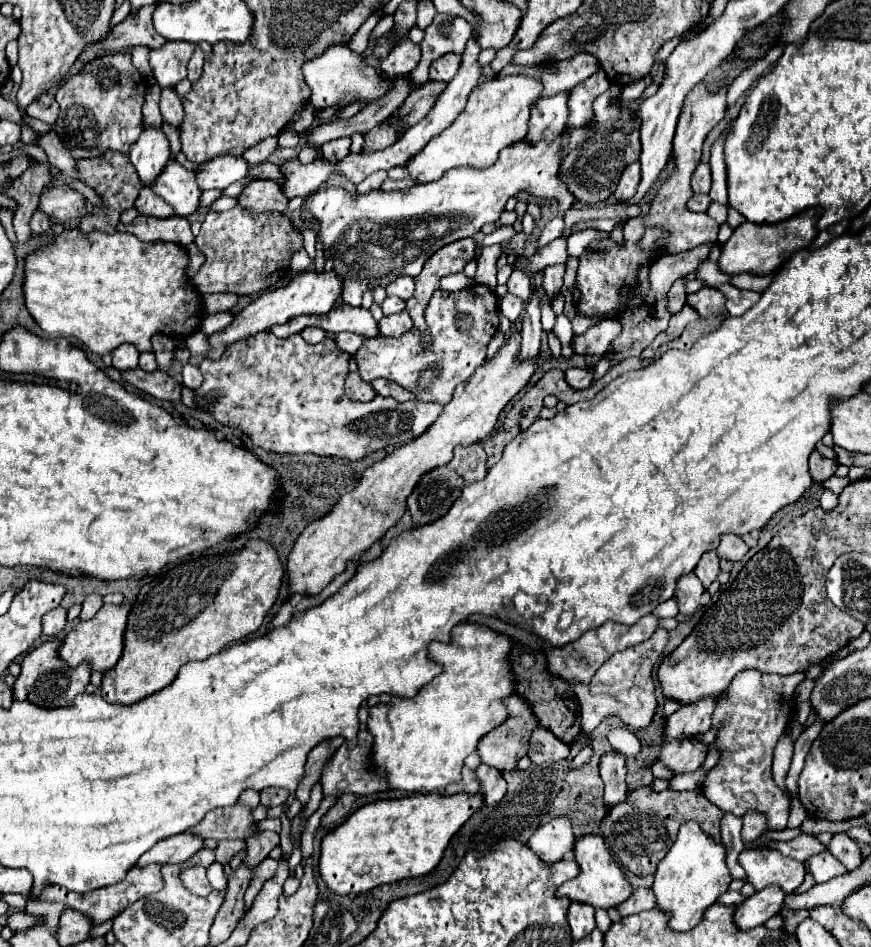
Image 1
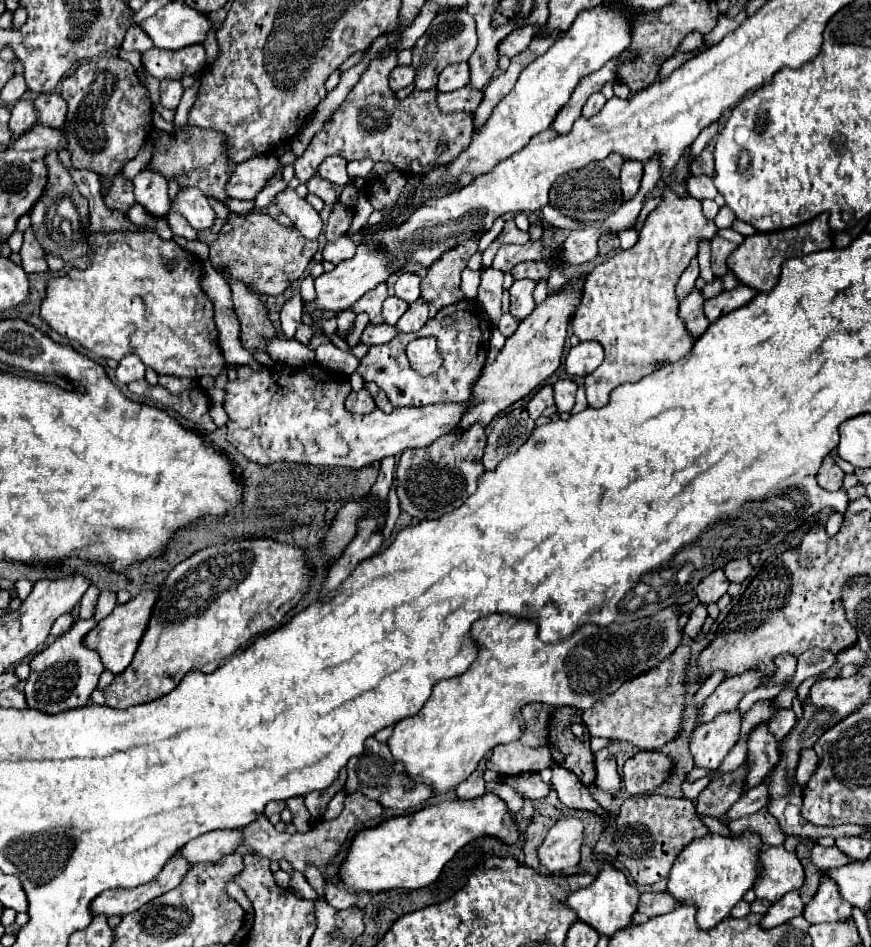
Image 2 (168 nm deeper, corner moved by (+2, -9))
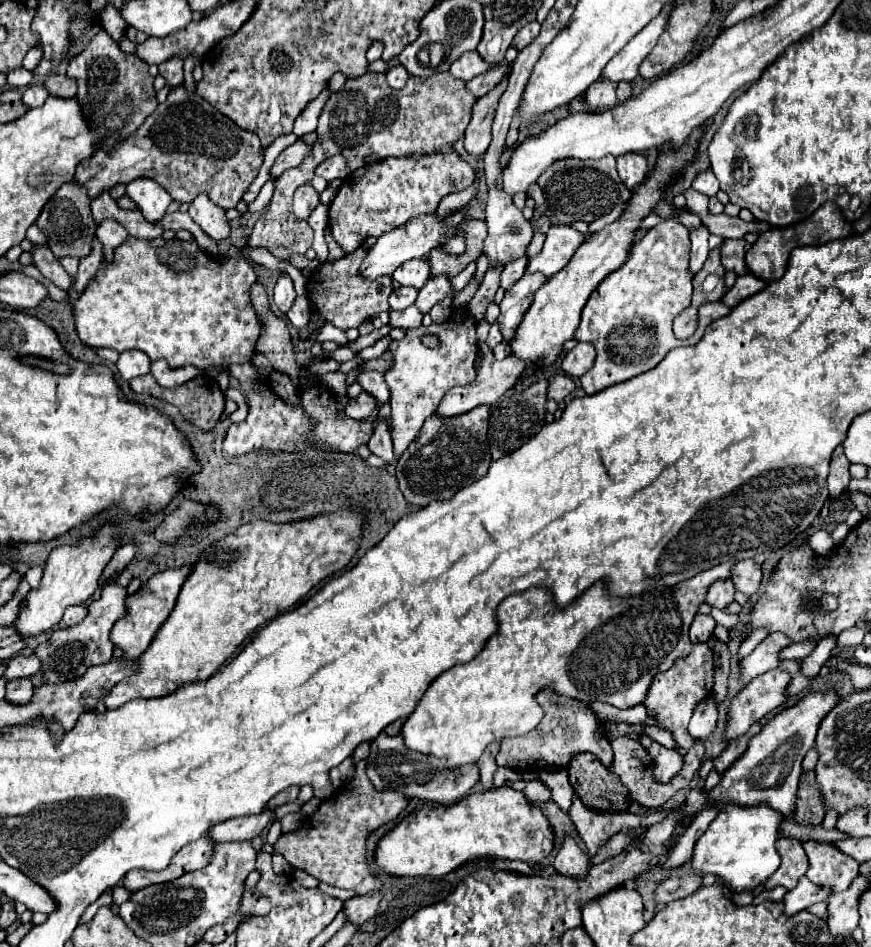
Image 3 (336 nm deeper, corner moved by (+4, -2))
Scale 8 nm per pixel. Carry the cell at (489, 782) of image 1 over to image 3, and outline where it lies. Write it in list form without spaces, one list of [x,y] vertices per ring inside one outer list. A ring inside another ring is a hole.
[[[529,780],[525,782],[525,788],[523,788],[523,794],[529,802],[547,802],[551,800],[551,792],[545,788],[545,784],[541,784],[539,780]]]

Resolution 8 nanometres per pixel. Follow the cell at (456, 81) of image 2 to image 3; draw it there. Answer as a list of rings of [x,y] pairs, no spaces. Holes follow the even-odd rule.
[[[469,52],[469,54],[463,54],[461,58],[457,58],[451,68],[449,68],[449,74],[453,78],[459,78],[463,82],[469,82],[471,78],[483,74],[485,70],[489,70],[491,66],[477,54],[477,52]]]

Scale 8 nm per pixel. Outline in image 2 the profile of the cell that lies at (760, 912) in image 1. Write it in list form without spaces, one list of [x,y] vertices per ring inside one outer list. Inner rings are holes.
[[[791,891],[791,893],[787,893],[783,899],[779,899],[777,903],[773,903],[773,905],[769,907],[767,915],[765,915],[763,921],[761,921],[761,927],[763,927],[763,929],[773,929],[773,927],[777,927],[777,925],[783,925],[783,923],[787,923],[789,919],[803,915],[803,909],[805,909],[805,903],[801,901],[799,893],[797,893],[797,891]]]

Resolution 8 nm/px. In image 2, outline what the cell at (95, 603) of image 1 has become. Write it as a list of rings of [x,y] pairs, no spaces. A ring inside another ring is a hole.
[[[103,591],[103,593],[99,595],[99,601],[97,601],[97,609],[95,609],[93,619],[95,619],[95,621],[105,619],[105,617],[115,609],[115,605],[117,605],[117,595],[115,595],[113,591]]]

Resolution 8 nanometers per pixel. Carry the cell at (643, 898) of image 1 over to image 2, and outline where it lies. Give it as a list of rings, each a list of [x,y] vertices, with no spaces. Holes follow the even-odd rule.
[[[667,891],[665,893],[643,893],[637,911],[647,917],[655,917],[655,915],[669,913],[675,907],[679,907],[679,901],[671,901],[671,897],[667,897]]]

